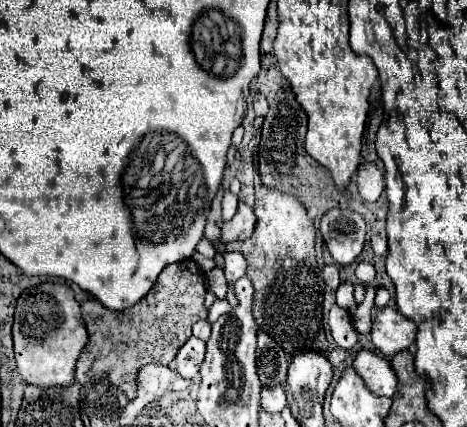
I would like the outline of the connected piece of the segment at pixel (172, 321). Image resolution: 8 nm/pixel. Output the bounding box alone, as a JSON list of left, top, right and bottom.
[76,259,208,399]

